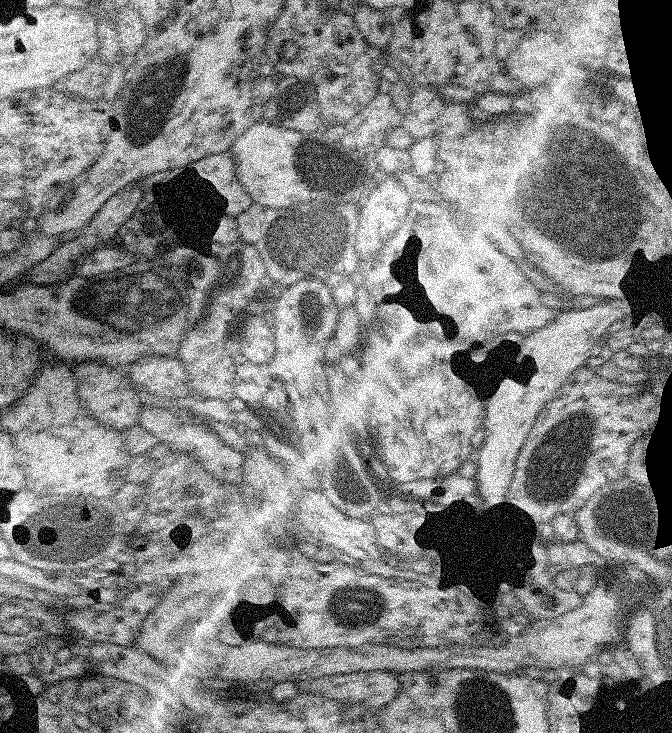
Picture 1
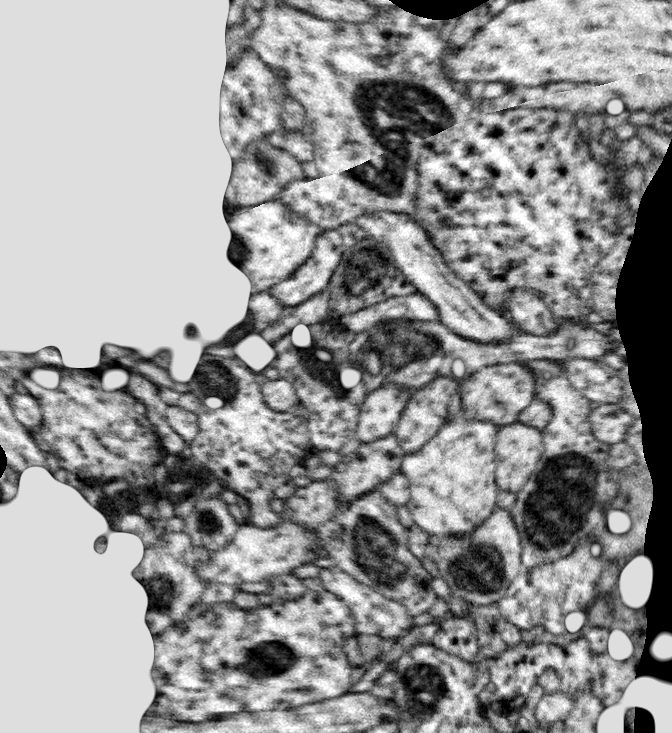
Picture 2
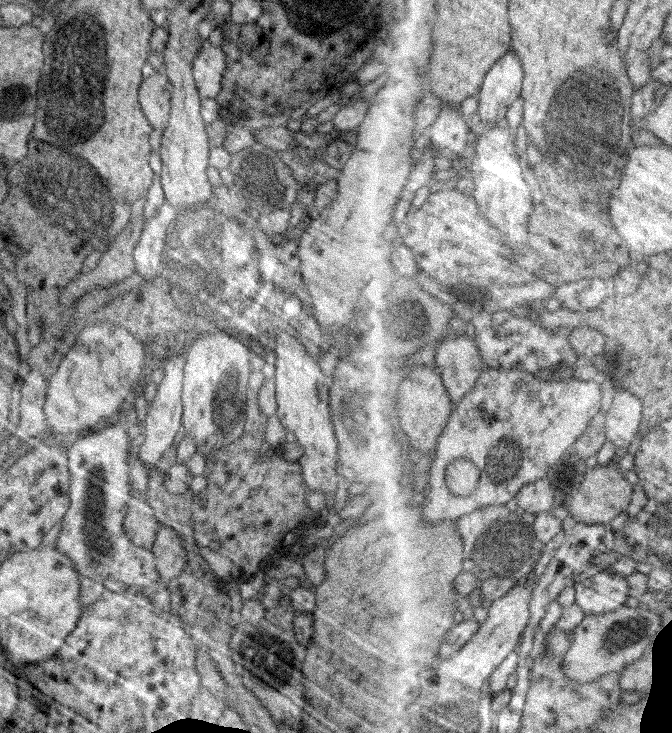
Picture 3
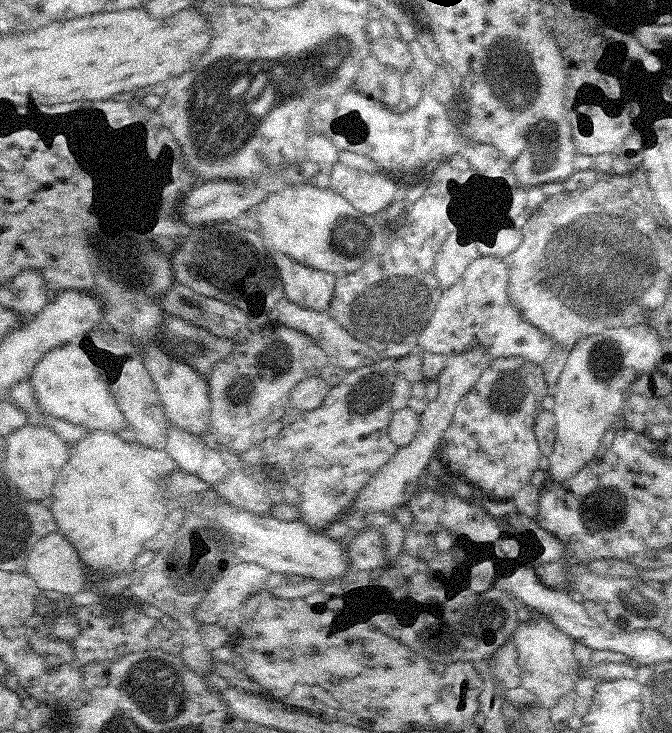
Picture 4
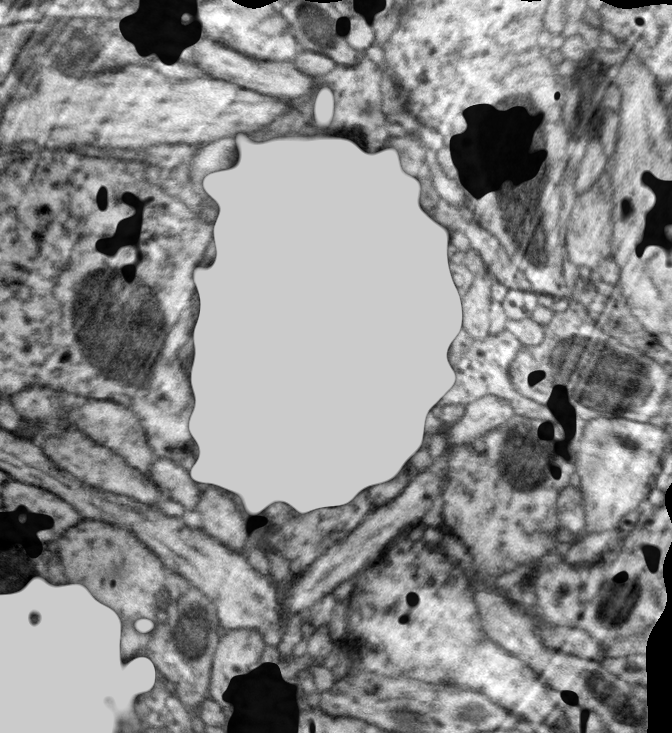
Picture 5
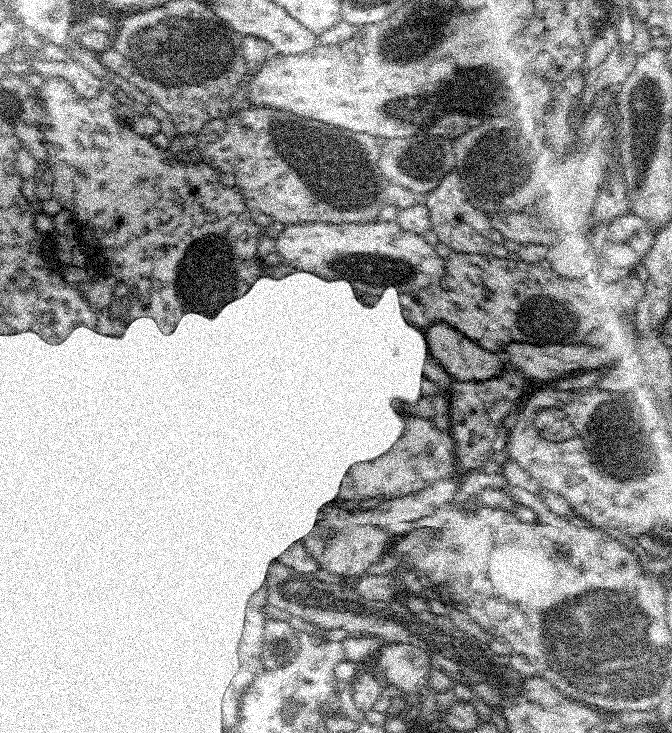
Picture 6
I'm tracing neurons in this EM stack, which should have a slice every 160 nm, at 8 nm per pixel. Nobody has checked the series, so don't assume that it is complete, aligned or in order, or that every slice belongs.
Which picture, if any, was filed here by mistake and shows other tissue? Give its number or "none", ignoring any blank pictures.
3

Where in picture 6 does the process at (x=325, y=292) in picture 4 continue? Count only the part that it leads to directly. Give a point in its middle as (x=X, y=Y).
(x=460, y=356)

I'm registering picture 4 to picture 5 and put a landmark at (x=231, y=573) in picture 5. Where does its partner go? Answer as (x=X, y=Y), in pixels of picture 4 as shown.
(x=239, y=521)

